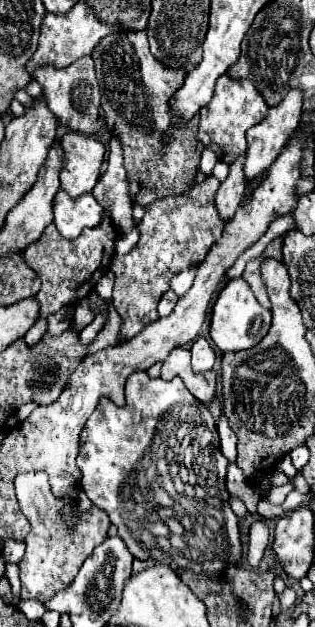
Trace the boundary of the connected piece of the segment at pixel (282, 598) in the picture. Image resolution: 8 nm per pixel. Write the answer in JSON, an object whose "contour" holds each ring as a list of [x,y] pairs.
{"contour":[[[287,587],[281,595],[279,595],[279,603],[281,603],[281,611],[287,611],[291,605],[295,605],[295,601],[298,601],[297,595],[295,595],[295,591],[291,589],[291,587]]]}

